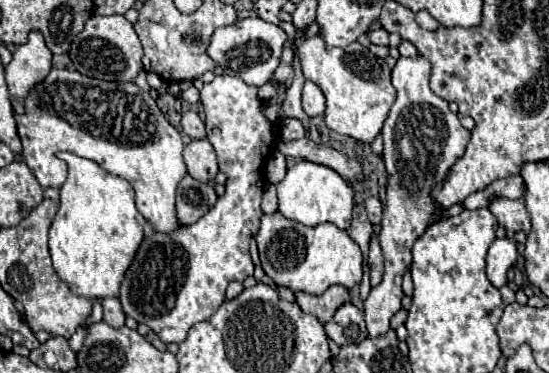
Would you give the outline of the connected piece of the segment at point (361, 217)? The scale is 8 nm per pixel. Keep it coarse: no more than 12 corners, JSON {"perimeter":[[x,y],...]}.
{"perimeter":[[363,205],[353,209],[351,239],[361,247],[367,261],[373,225]]}

